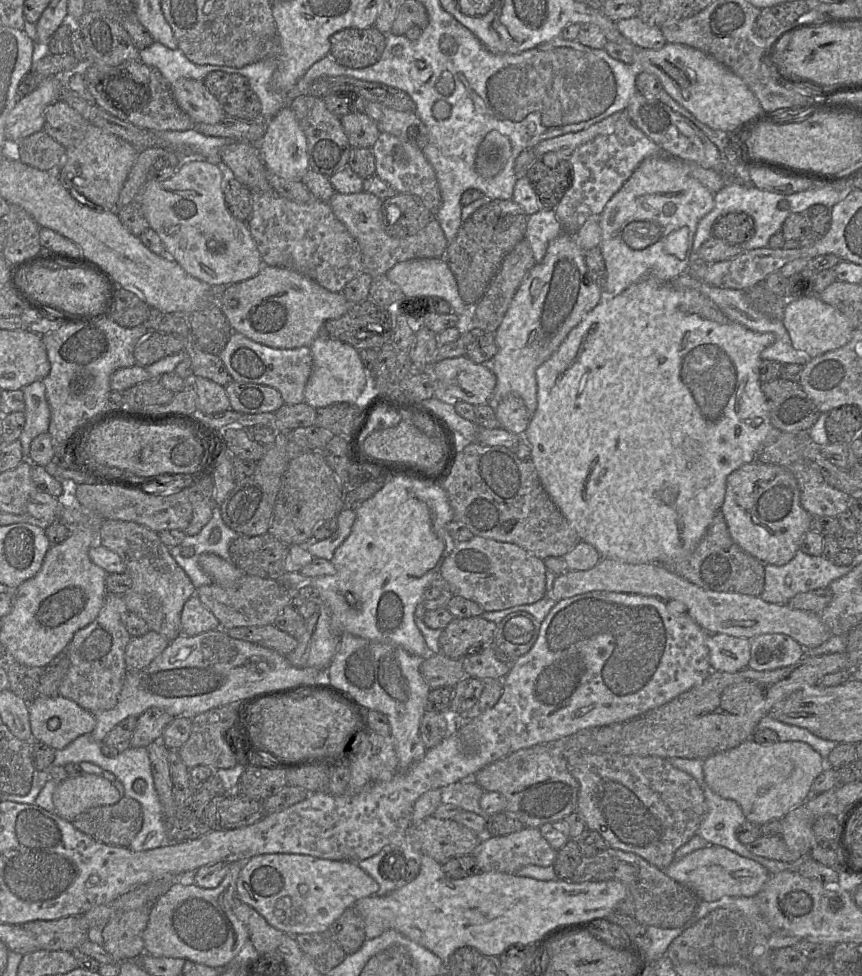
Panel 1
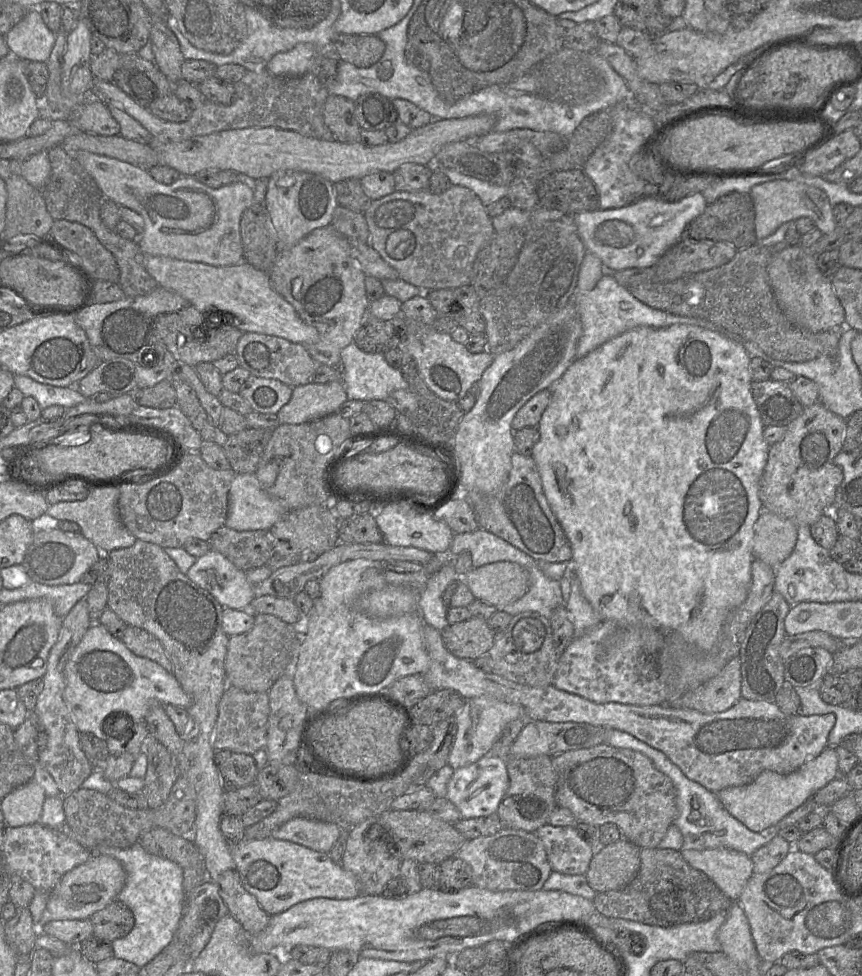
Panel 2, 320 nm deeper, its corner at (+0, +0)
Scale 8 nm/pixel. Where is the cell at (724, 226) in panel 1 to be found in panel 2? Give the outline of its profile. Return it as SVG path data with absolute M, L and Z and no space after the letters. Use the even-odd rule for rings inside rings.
M732 191L707 204L704 212L686 225L683 239L728 242L738 250L755 245L758 239L755 232L754 202L750 193Z

